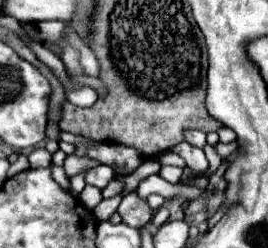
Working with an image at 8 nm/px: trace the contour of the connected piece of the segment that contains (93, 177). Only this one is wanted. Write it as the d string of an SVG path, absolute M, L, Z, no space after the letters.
M98 165L86 173L86 183L98 189L104 189L112 179L116 179L116 171L110 165Z

